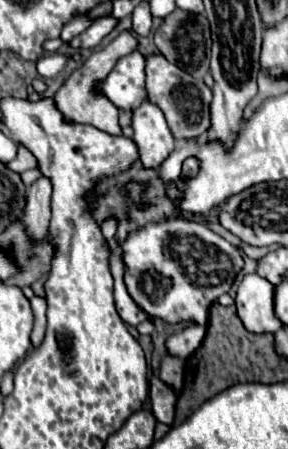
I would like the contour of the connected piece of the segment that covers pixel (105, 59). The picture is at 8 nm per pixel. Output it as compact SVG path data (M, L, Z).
M123 30L107 48L103 48L101 52L95 52L81 68L77 68L65 80L65 84L53 96L55 98L55 106L61 112L65 122L89 124L89 126L95 126L95 128L99 128L103 132L109 132L109 134L117 134L117 136L121 134L121 128L117 124L117 108L111 104L111 100L105 100L105 96L97 96L97 92L93 92L93 88L97 88L97 84L101 84L101 80L105 80L105 76L113 70L115 62L121 56L133 52L135 46L137 46L137 40L133 38L133 34L129 30Z

